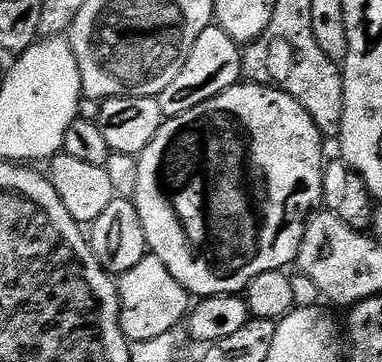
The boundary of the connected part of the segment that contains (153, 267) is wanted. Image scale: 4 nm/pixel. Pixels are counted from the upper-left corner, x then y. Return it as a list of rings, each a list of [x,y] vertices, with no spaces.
[[[148,254],[133,269],[129,269],[124,275],[118,276],[119,288],[119,324],[123,330],[123,336],[131,343],[137,341],[150,341],[153,337],[161,337],[161,333],[172,333],[175,326],[182,324],[189,314],[189,296],[187,290],[165,269],[163,262],[153,254]]]

